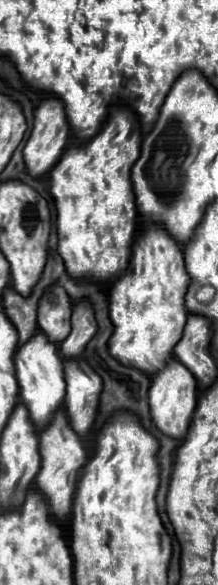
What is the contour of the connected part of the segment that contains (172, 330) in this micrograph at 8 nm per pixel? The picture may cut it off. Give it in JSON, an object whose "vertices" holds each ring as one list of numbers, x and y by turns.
{"vertices":[[145,227,137,235,133,257,129,269,123,277,119,277,109,289,109,311,115,331,109,339,109,353,127,367,133,367,141,373,155,375,159,373,175,355,173,349,183,335,183,327,187,323,187,309,185,309,185,293,189,289,189,275,185,271,185,259,181,245,161,227]]}

